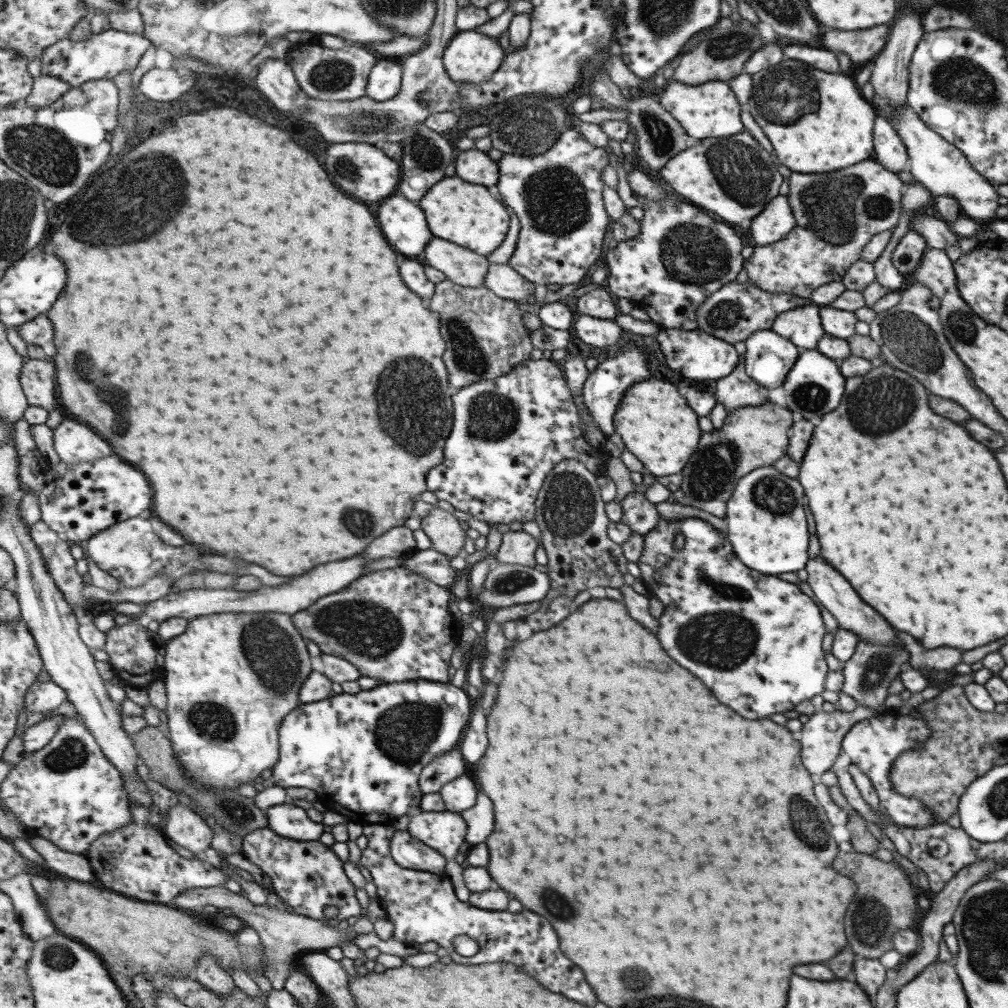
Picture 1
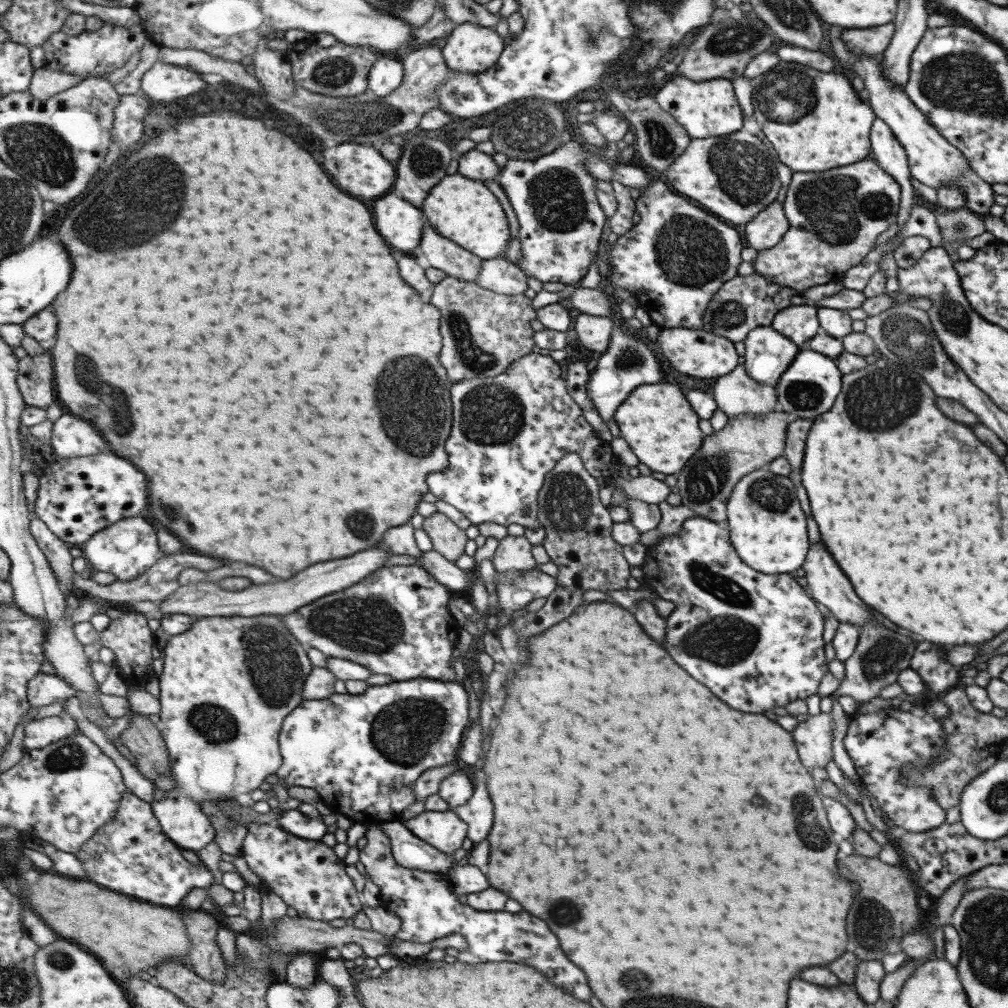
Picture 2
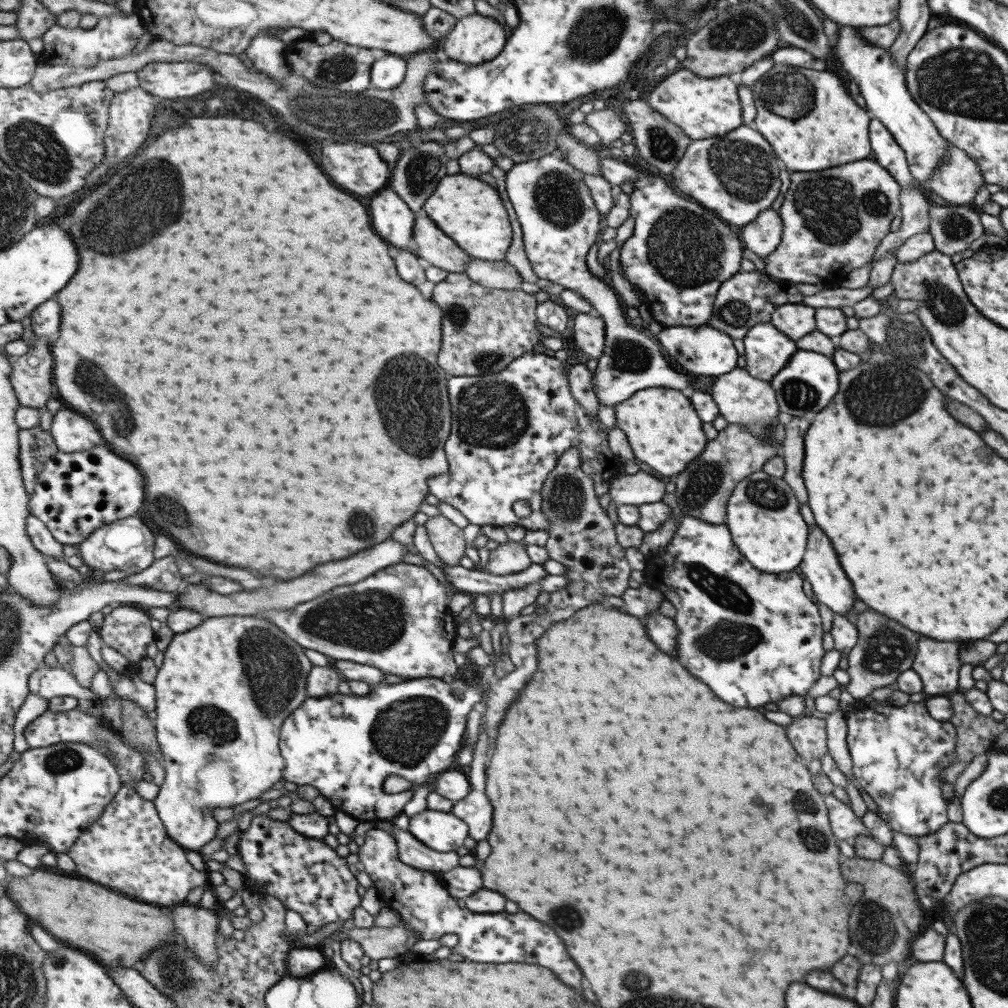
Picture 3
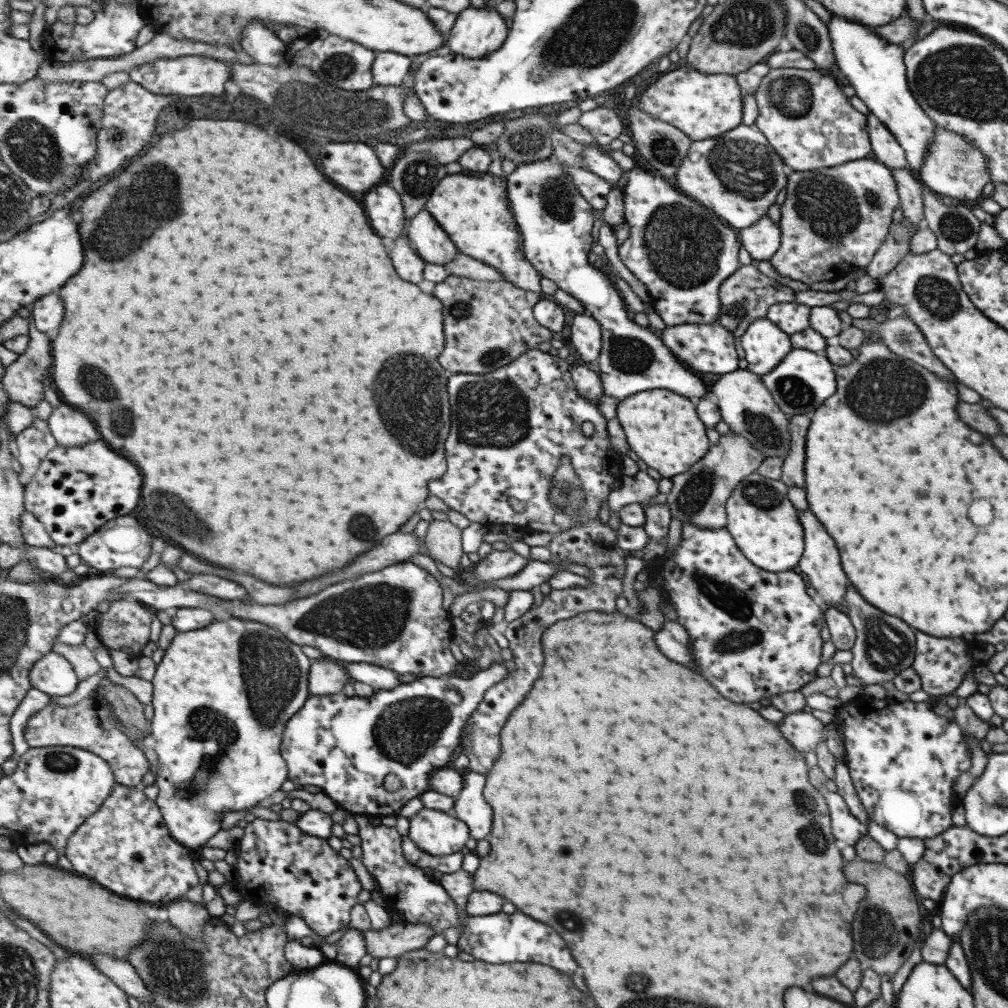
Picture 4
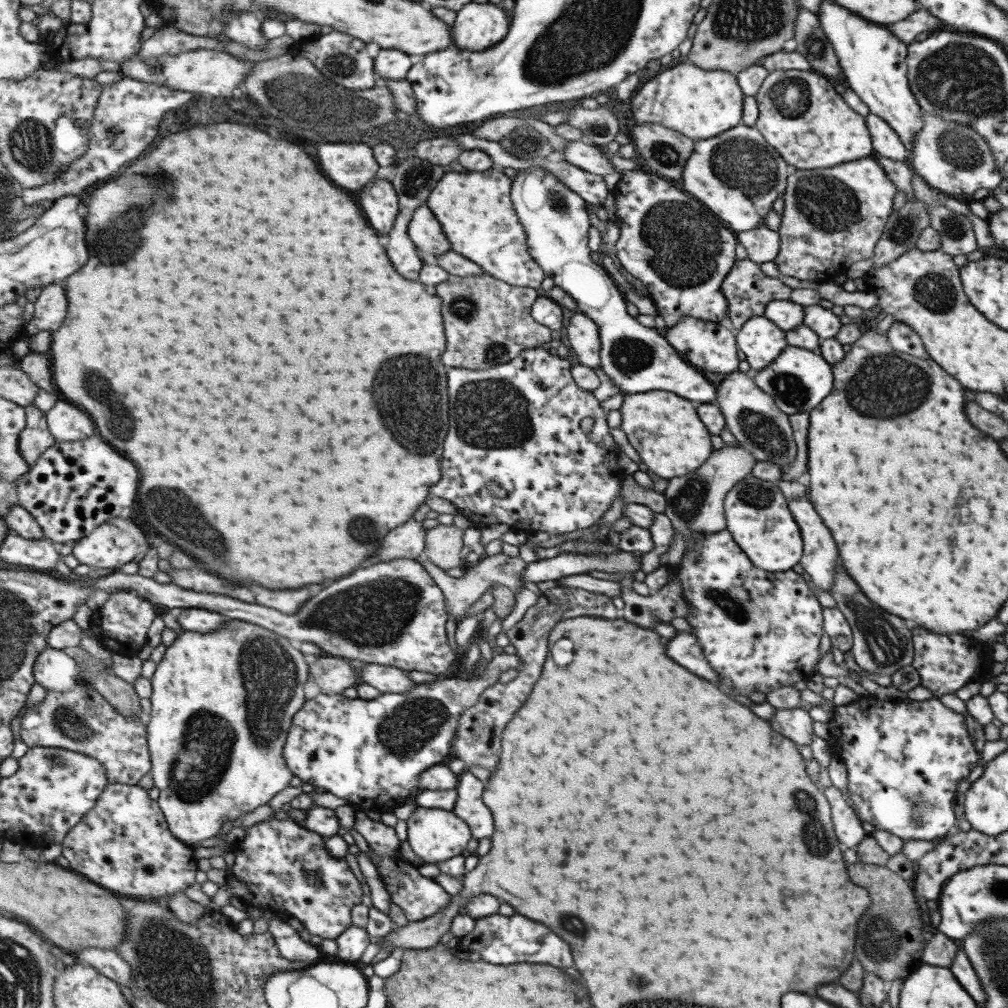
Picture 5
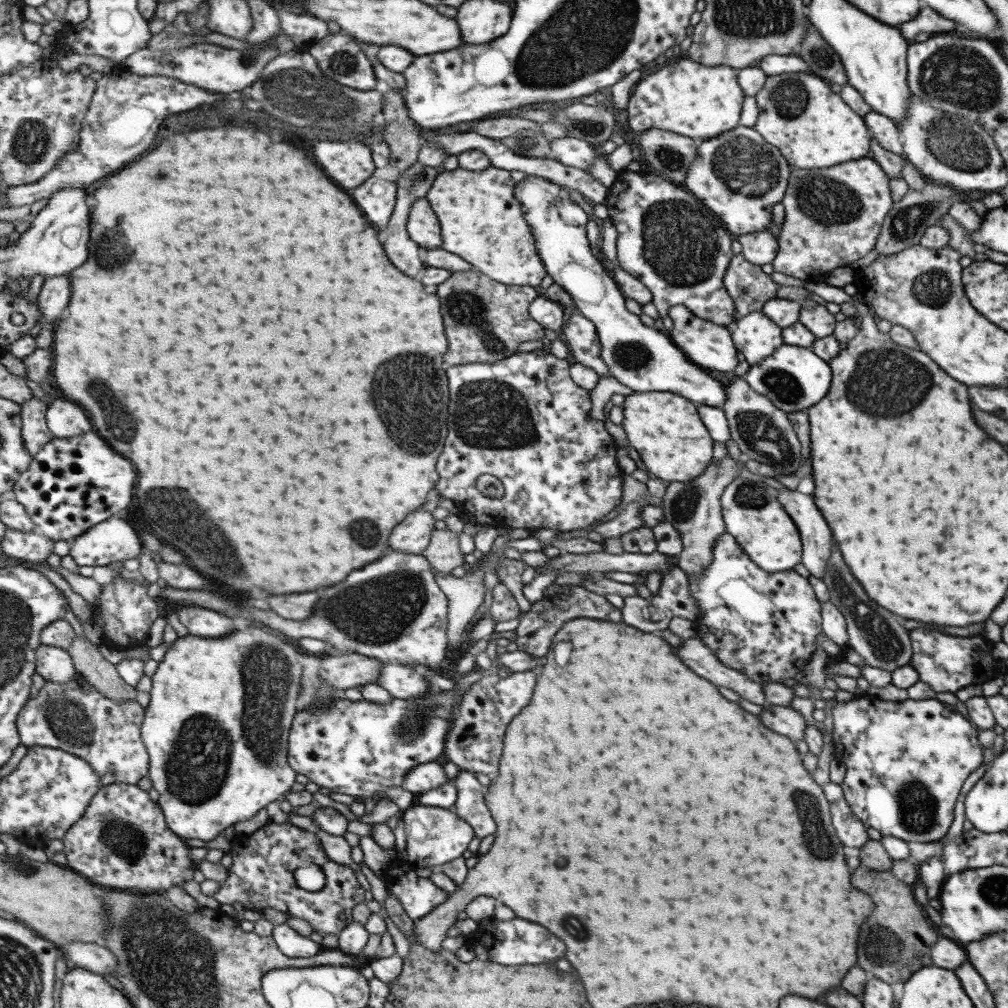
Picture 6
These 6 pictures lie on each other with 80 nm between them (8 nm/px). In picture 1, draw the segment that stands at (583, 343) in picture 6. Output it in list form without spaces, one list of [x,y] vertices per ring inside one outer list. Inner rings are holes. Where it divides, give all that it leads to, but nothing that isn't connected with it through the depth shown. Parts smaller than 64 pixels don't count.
[[[587,315],[578,316],[573,324],[573,330],[577,338],[595,348],[615,344],[622,331],[614,320],[593,318]]]

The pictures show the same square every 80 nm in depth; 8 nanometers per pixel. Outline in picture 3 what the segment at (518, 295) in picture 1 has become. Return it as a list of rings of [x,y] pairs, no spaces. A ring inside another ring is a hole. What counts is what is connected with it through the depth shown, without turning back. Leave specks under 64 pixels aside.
[[[473,258],[465,273],[481,285],[501,290],[519,289],[522,281],[515,267],[506,261],[495,262]]]

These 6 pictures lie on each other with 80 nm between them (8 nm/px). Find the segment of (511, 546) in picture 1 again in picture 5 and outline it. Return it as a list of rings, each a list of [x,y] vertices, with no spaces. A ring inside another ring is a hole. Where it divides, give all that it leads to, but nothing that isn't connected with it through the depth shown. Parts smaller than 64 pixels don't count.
[[[423,553],[418,560],[423,563],[429,571],[429,574],[436,580],[436,583],[445,591],[446,599],[450,602],[450,614],[455,618],[458,624],[465,616],[467,608],[477,602],[487,590],[489,586],[503,584],[509,587],[510,592],[514,594],[522,588],[523,582],[520,580],[521,573],[525,568],[526,562],[523,562],[518,556],[507,556],[507,554],[498,553],[490,556],[481,557],[477,564],[466,571],[465,576],[454,578],[445,573],[445,570]]]

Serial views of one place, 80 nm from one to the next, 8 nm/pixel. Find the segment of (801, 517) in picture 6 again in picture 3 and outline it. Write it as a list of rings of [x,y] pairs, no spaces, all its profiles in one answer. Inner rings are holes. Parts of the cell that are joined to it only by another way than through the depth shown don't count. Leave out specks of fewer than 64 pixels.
[[[813,526],[813,530],[807,536],[807,548],[805,548],[803,560],[799,564],[799,570],[801,570],[801,576],[805,581],[809,595],[817,599],[817,602],[824,604],[825,608],[828,608],[828,613],[845,615],[853,608],[857,598],[855,598],[851,583],[845,578],[827,536],[817,526]]]

